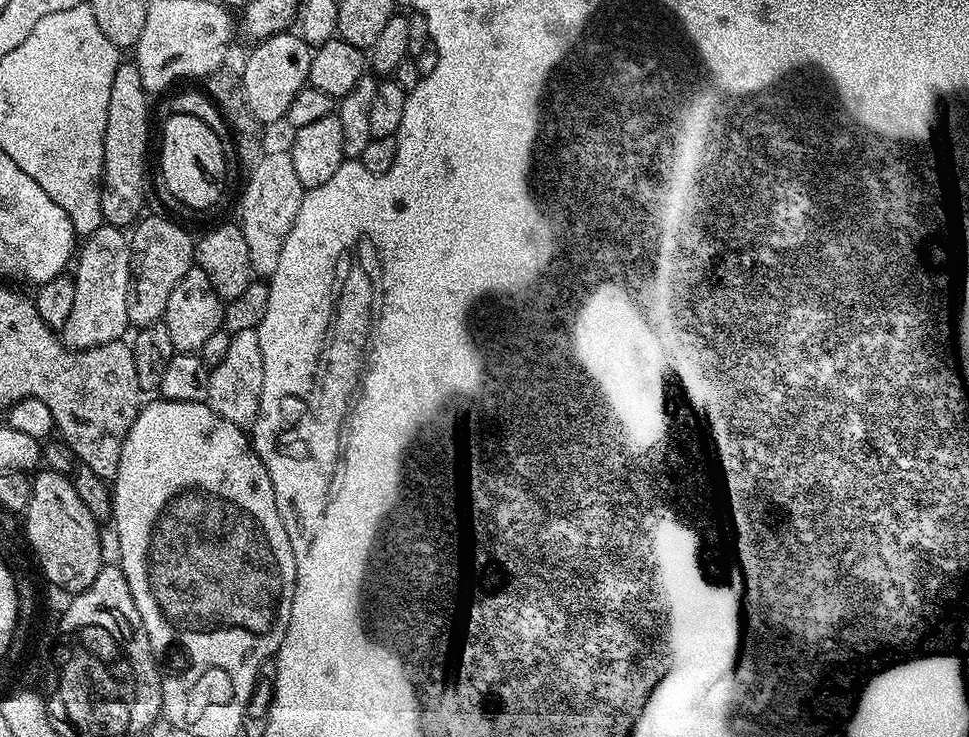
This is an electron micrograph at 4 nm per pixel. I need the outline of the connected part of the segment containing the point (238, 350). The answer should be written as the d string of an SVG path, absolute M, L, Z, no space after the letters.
M256 329L242 330L233 335L230 351L222 362L212 368L210 374L210 394L207 403L226 422L237 424L239 428L248 430L255 424L260 413L262 398L262 378L264 377L264 359L262 358L262 342Z

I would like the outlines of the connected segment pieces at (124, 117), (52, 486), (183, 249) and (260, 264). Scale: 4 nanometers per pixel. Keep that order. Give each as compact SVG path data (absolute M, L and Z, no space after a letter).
M121 62L116 67L114 82L110 86L110 106L106 114L104 139L104 174L100 189L104 224L121 230L135 225L145 211L144 187L148 184L148 100L150 93L142 86L142 74L138 72L136 63Z
M37 471L32 476L33 493L40 492L66 492L69 500L40 500L33 499L31 509L22 516L22 532L27 537L26 544L36 551L36 556L40 559L40 568L44 571L44 576L56 588L65 588L68 594L75 594L86 590L94 578L98 578L101 568L106 563L104 548L100 545L100 528L95 516L86 506L84 500L78 500L78 490L72 488L71 479L67 475L63 476L60 472Z
M147 216L130 232L132 284L128 287L126 314L129 325L136 330L163 321L166 302L170 302L174 286L186 278L186 270L194 266L196 258L196 240L182 225L175 224L164 216Z
M287 151L272 152L253 166L248 185L244 188L244 197L240 200L238 223L244 232L246 246L250 246L252 271L257 277L271 277L272 271L278 266L286 234L290 234L294 226L294 218L298 214L298 206L302 206L305 191L302 182L298 182L298 173Z

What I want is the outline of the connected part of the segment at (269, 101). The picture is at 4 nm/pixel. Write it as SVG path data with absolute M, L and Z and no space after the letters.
M295 31L279 32L270 38L259 41L256 48L248 56L248 61L242 67L242 79L246 102L250 102L250 110L254 110L254 118L258 118L261 125L276 124L285 119L290 110L290 104L294 102L294 96L308 84L310 74L310 62L314 51L313 45L307 44Z

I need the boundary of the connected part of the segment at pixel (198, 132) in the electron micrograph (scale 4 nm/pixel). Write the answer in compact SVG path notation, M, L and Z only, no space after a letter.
M172 112L164 120L164 133L160 136L160 176L168 187L168 192L180 204L188 208L212 208L220 200L224 192L224 183L230 179L226 166L228 155L222 150L222 142L218 142L218 134L206 126L198 118L188 112Z

